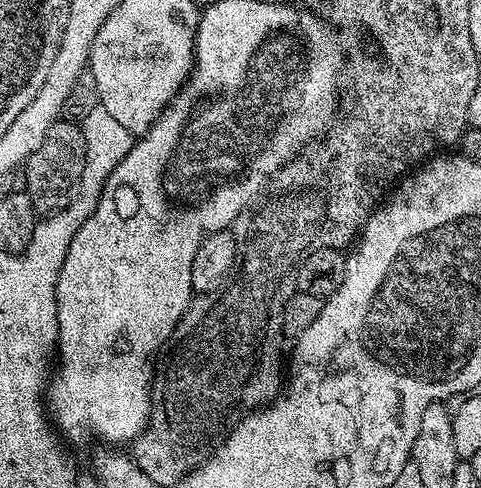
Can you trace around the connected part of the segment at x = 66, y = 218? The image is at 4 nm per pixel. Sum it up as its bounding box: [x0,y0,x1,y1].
[20,104,135,271]

